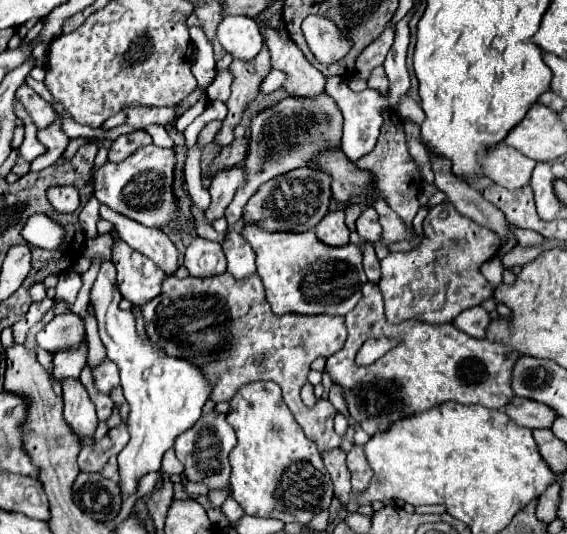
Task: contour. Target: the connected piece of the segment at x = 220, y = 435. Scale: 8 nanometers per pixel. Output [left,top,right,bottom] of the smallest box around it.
[175,414,235,490]

